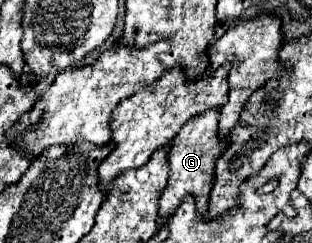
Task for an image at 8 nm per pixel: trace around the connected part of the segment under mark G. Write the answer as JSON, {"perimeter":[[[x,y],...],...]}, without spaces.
{"perimeter":[[[210,108],[200,116],[194,116],[192,120],[188,120],[188,124],[184,124],[184,128],[180,128],[180,132],[176,134],[176,140],[172,140],[172,150],[168,154],[170,178],[168,178],[166,190],[160,196],[160,212],[158,212],[162,222],[170,218],[170,212],[174,212],[182,204],[186,194],[192,194],[196,198],[198,212],[208,210],[208,198],[214,184],[212,178],[214,178],[216,160],[222,156],[224,148],[230,142],[228,138],[218,136],[218,118],[220,118],[220,108]]]}

